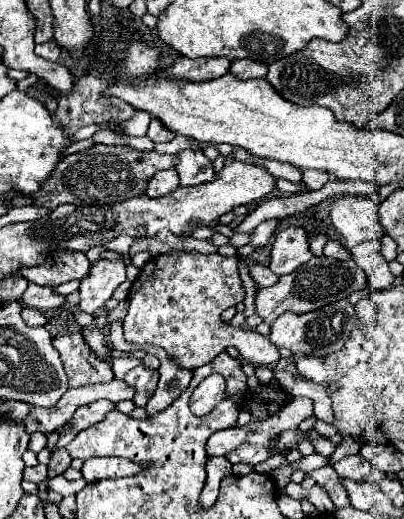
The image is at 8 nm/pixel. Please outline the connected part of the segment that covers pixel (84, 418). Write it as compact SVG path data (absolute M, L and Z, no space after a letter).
M99 399L99 401L91 403L91 405L79 407L75 411L75 415L73 415L73 421L71 421L73 427L63 431L63 437L59 437L59 445L57 447L65 447L81 429L87 429L93 423L99 423L113 409L115 409L115 403L113 401L107 401L107 399Z

